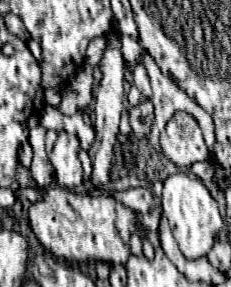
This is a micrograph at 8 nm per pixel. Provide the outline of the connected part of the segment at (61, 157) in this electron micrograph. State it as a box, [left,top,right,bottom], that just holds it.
[49,130,83,191]

